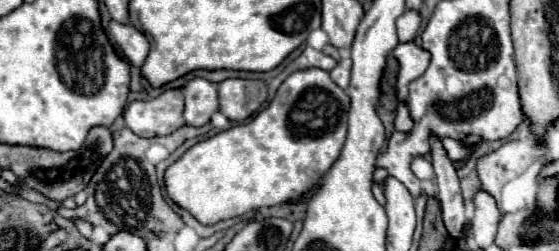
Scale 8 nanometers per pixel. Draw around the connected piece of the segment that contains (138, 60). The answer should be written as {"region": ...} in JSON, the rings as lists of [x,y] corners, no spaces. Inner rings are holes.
{"region":[[[111,22],[109,34],[111,34],[113,44],[123,52],[123,56],[129,60],[129,64],[141,66],[145,62],[147,52],[149,52],[149,40],[143,32],[139,32],[131,24]]]}

